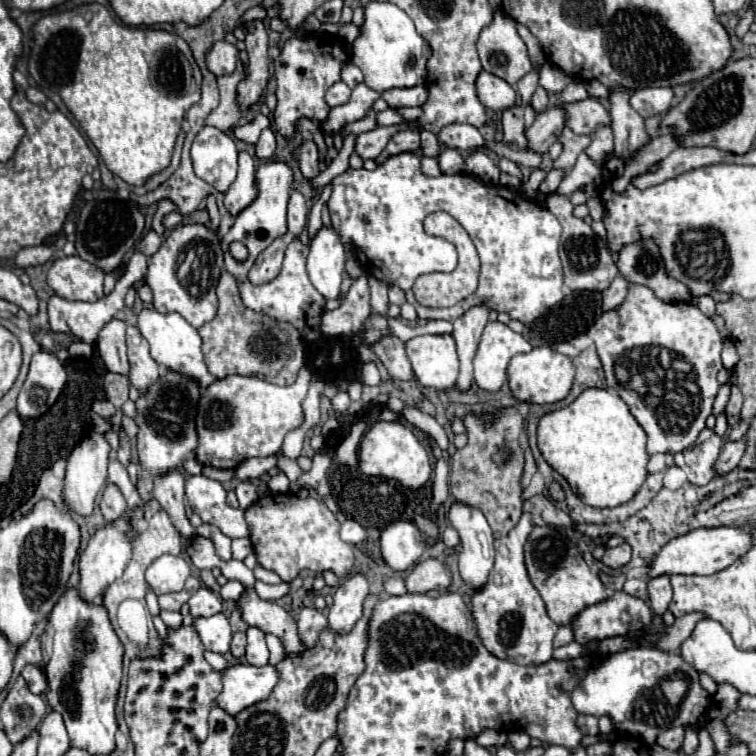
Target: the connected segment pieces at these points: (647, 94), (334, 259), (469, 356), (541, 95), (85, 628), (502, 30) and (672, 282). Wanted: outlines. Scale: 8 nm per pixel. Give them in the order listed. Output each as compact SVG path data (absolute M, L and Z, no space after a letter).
M642 89L630 95L630 105L644 117L656 117L666 113L672 105L674 91L672 89Z
M322 227L314 241L310 243L308 255L308 275L316 291L326 299L340 299L342 279L344 279L344 245L334 229Z
M480 305L480 307L472 307L468 313L464 313L462 317L458 317L454 321L452 337L456 341L458 361L460 361L460 375L456 381L456 389L462 393L466 393L474 383L472 359L474 359L476 349L480 345L482 331L488 323L488 313L490 313L490 309Z
M538 85L538 89L536 89L536 91L534 91L534 95L532 95L530 105L532 105L532 109L534 109L536 113L542 113L542 111L546 111L546 109L548 109L548 93L546 93L546 89L544 89L544 87L540 87L540 85Z
M76 589L66 591L54 605L48 625L42 633L42 651L46 659L48 691L46 699L54 711L64 717L70 745L90 755L110 755L116 749L116 695L122 679L122 643L114 633L106 609L82 601Z
M496 11L494 21L480 33L478 55L480 55L480 63L482 63L484 71L508 81L512 87L532 69L526 45L524 45L524 41L520 39L520 35L516 31L516 21L504 11Z
M638 239L636 243L624 245L618 253L616 265L626 281L654 289L654 293L658 293L664 301L690 303L694 299L682 281L666 273L666 263L654 239Z

